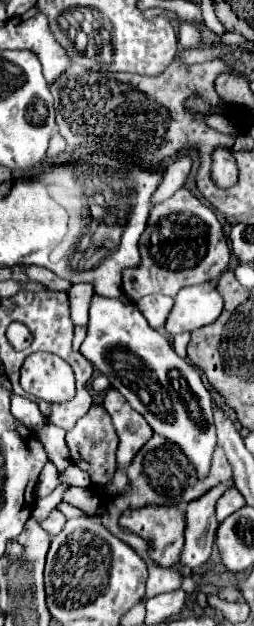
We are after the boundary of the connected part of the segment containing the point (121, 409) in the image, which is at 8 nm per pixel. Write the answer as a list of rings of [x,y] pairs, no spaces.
[[[110,388],[106,392],[104,408],[112,416],[114,428],[116,428],[118,438],[120,438],[120,444],[118,444],[116,451],[117,470],[112,479],[112,484],[107,488],[108,493],[118,495],[128,484],[128,468],[126,466],[132,462],[136,452],[150,440],[150,436],[154,432],[148,426],[148,422],[136,410],[132,410],[132,406],[128,406],[126,398],[114,388]]]

